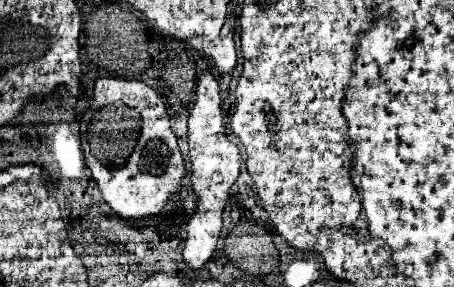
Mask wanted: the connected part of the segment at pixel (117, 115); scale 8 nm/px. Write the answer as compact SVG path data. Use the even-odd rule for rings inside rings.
M98 78L92 108L84 118L92 124L80 126L82 150L104 202L124 220L136 222L160 216L172 194L180 190L186 164L158 92L138 80Z

